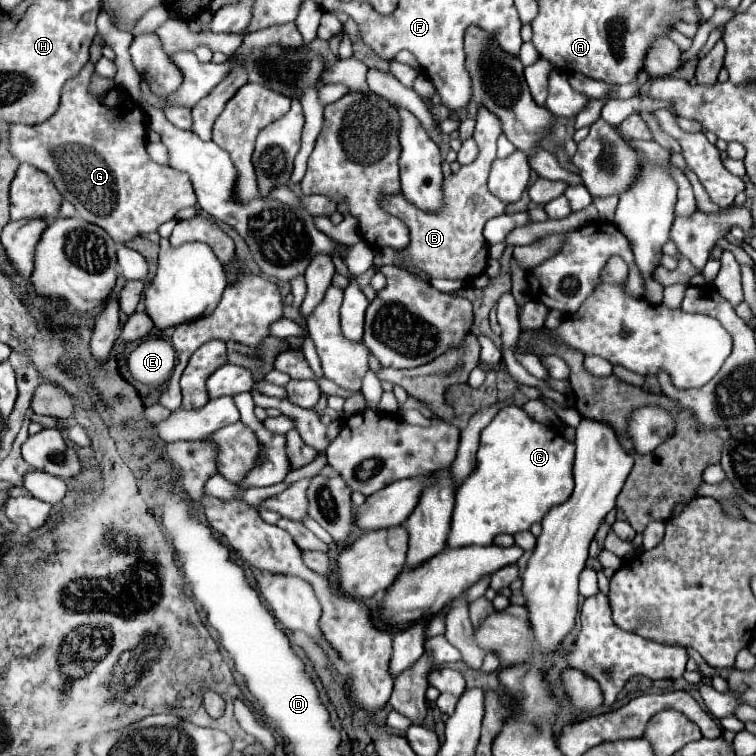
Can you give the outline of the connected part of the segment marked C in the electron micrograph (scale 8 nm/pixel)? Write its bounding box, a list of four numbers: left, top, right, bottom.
[447,407,575,550]

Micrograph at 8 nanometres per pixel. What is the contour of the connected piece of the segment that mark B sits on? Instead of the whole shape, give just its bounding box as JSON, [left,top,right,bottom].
[373,106,507,280]

